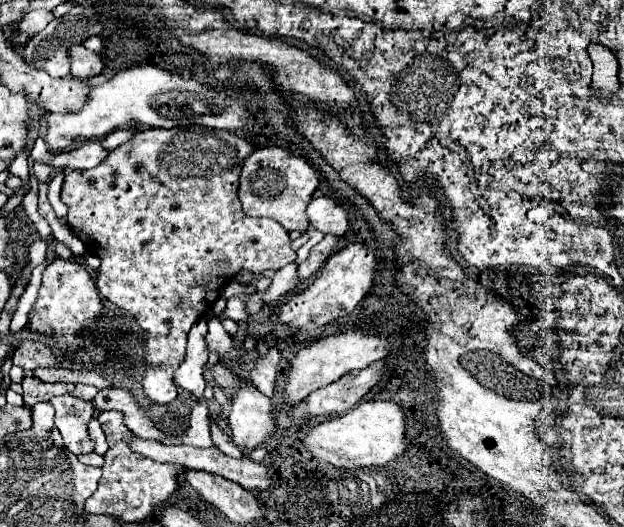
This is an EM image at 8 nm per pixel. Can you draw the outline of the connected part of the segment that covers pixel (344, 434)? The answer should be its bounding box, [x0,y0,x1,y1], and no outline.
[303,401,405,467]

